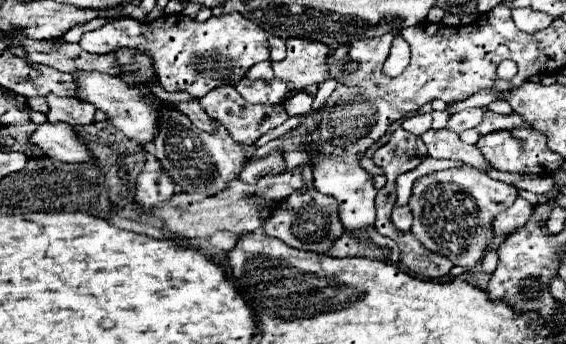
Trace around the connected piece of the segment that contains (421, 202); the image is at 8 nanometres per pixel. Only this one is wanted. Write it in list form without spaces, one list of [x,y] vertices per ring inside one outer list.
[[[471,167],[423,175],[413,183],[409,197],[409,207],[413,211],[411,233],[425,249],[469,271],[483,259],[493,239],[493,219],[503,209],[509,209],[515,199],[517,189],[513,185],[491,179],[487,173]]]

